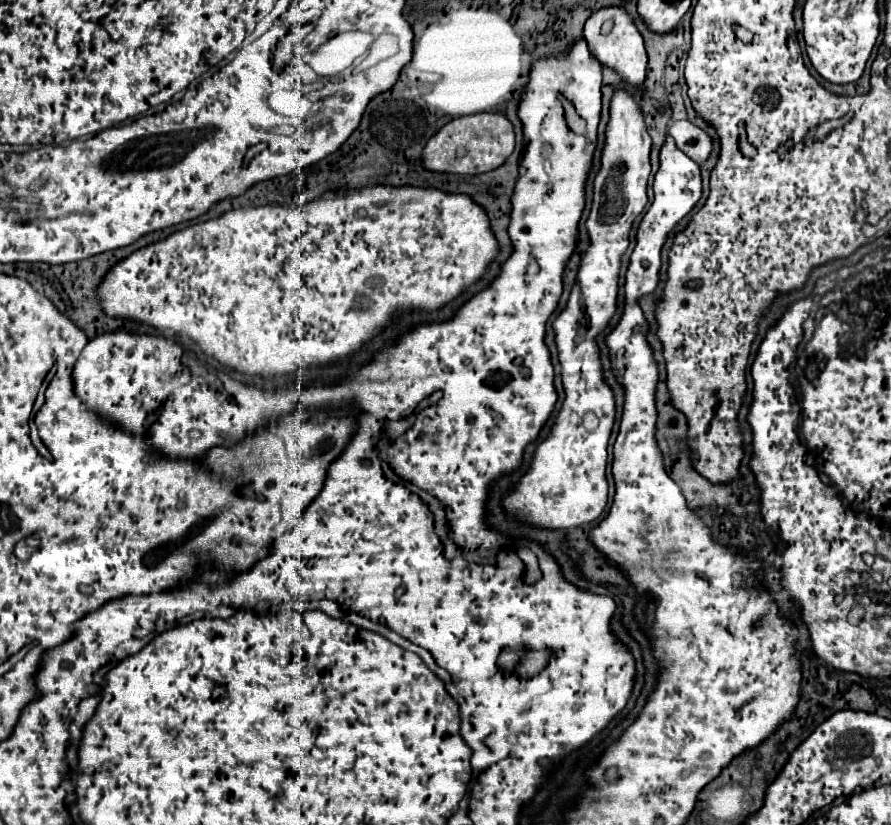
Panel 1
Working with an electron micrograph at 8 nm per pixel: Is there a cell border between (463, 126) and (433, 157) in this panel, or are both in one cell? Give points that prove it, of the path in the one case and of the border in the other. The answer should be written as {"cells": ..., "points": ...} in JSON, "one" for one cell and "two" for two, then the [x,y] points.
{"cells":"one","points":[[441,138]]}

